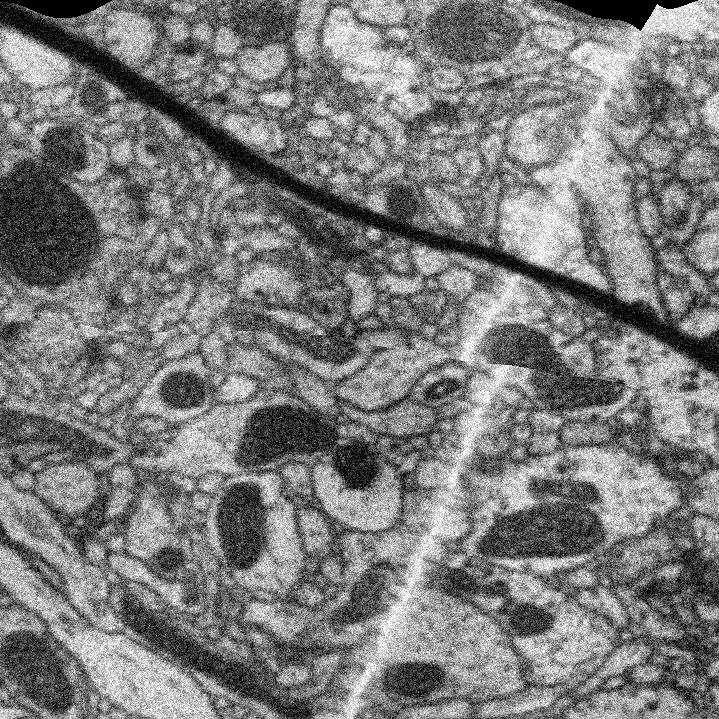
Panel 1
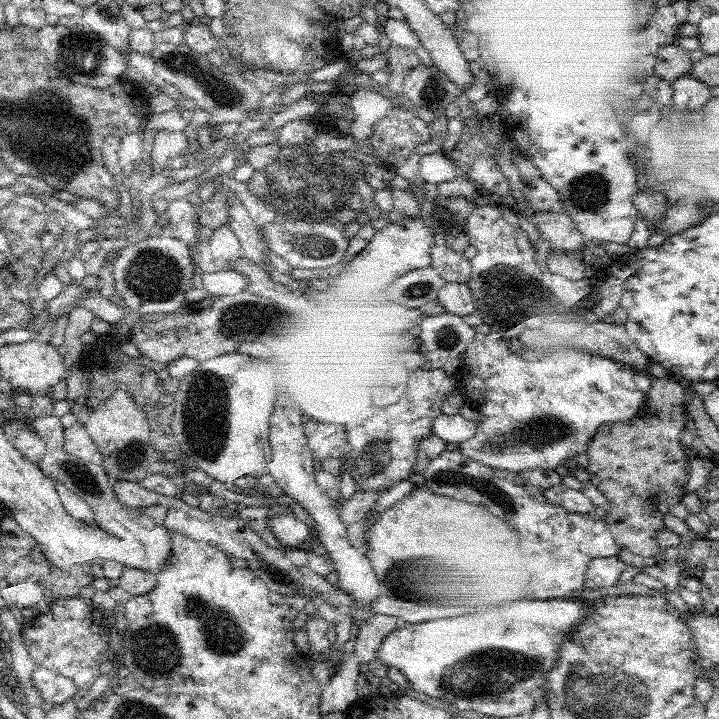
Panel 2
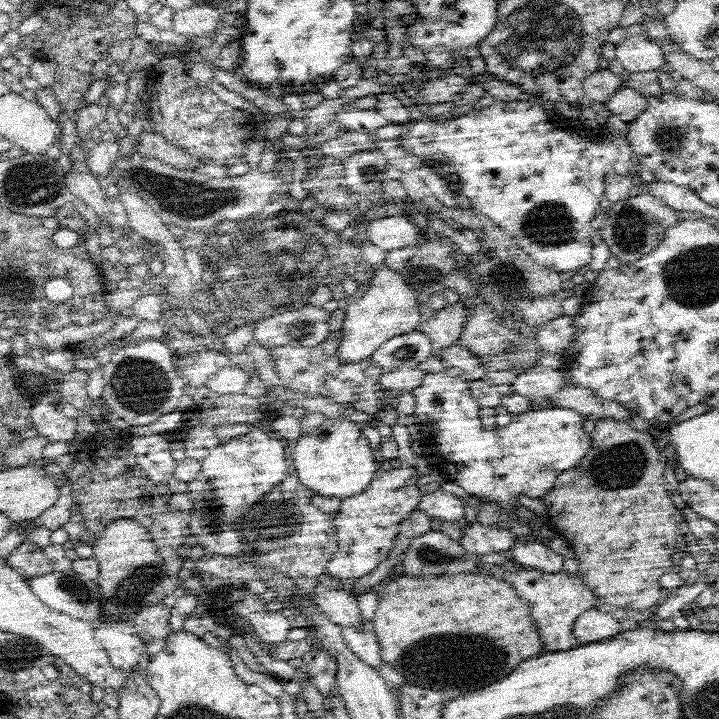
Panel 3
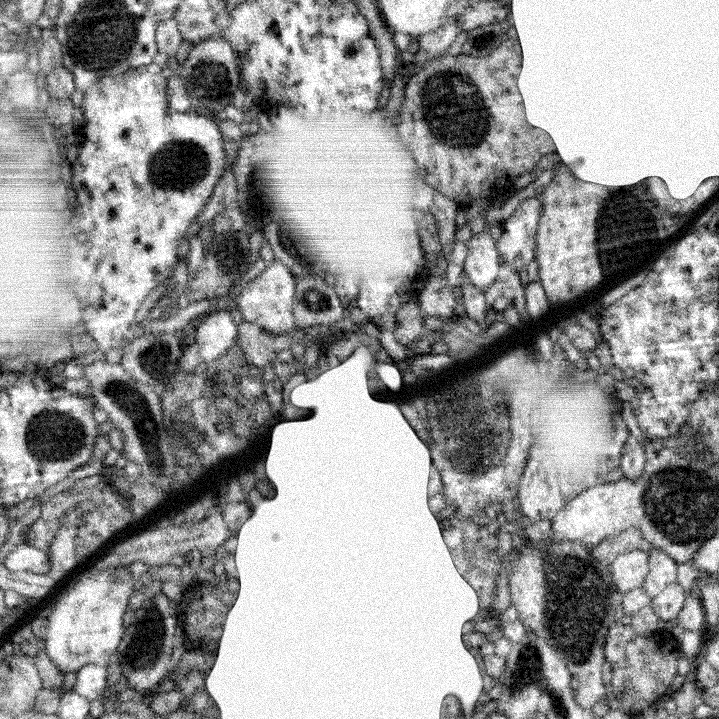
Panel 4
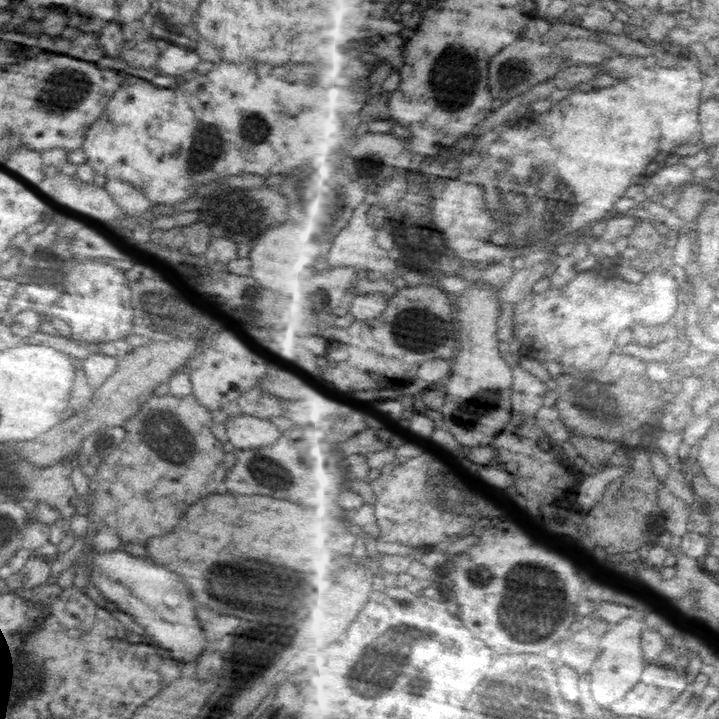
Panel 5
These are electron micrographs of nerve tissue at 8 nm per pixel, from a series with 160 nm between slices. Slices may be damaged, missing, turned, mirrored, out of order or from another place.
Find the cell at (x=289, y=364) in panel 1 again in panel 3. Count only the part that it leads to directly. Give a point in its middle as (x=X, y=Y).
(x=305, y=326)

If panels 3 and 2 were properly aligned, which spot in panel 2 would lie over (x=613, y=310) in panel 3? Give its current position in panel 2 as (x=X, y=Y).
(x=672, y=264)

